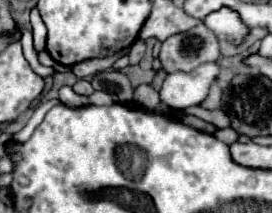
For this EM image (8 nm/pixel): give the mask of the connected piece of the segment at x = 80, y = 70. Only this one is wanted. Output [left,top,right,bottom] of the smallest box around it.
[72,51,128,79]

